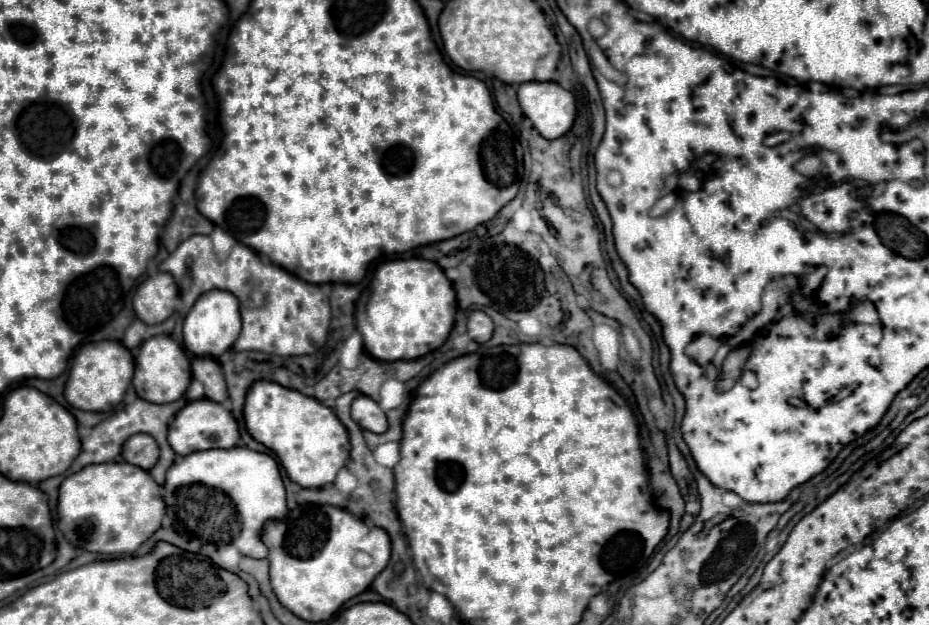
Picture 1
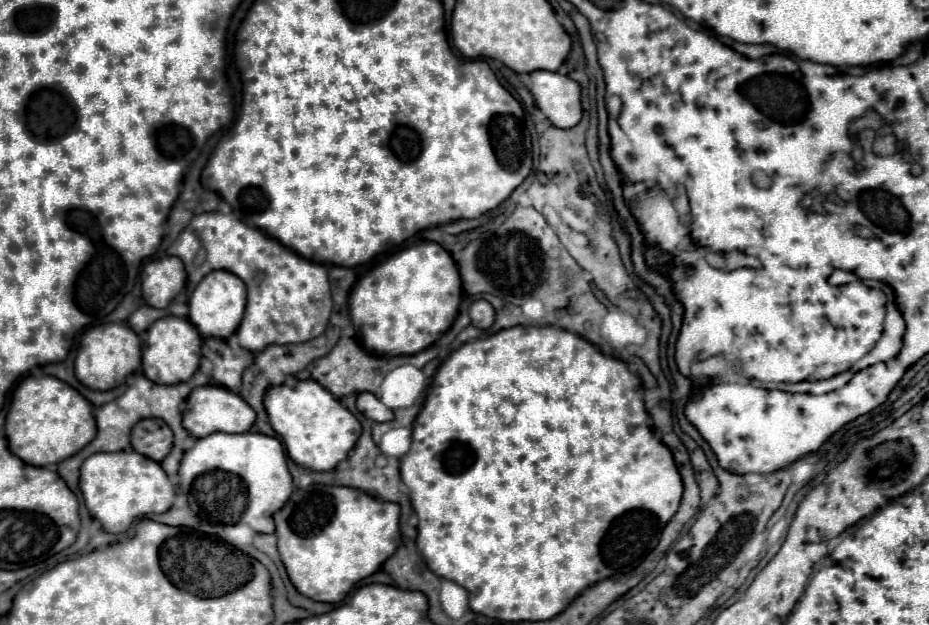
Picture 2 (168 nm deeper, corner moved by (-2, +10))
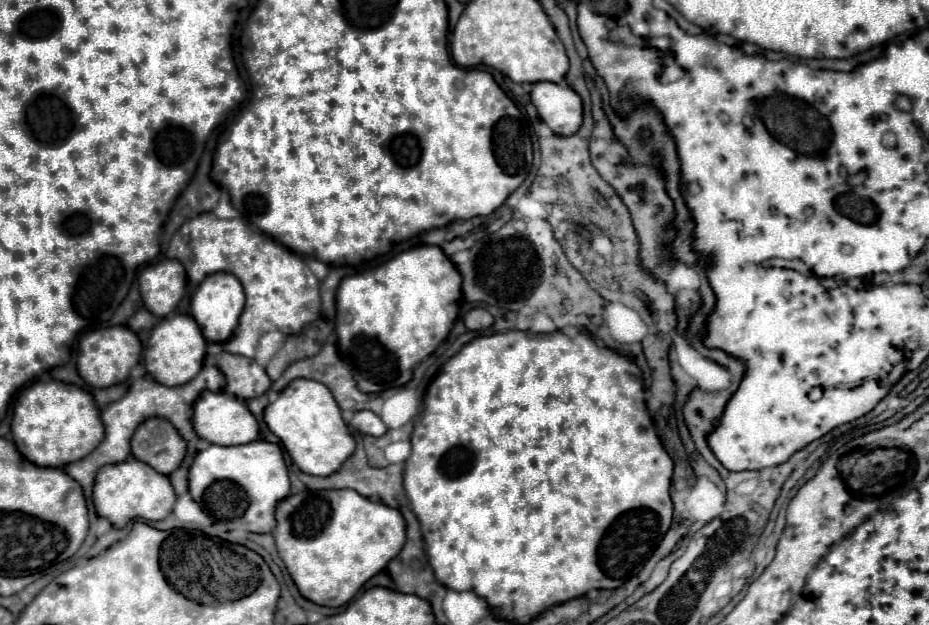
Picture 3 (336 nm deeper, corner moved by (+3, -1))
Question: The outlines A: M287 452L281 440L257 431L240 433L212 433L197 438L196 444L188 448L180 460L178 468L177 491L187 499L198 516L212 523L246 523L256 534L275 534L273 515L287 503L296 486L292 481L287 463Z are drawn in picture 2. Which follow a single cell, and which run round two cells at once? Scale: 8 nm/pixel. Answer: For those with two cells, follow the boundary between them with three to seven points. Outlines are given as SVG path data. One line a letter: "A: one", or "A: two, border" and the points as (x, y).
A: one

